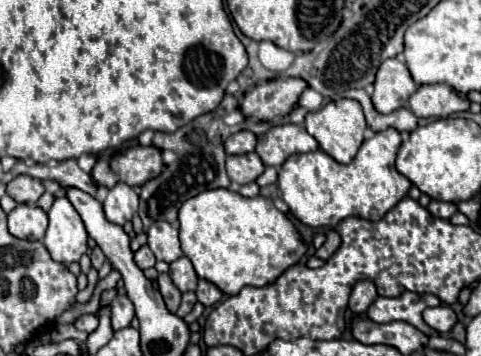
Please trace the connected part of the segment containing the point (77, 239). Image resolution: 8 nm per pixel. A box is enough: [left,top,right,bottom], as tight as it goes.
[44,198,88,264]

